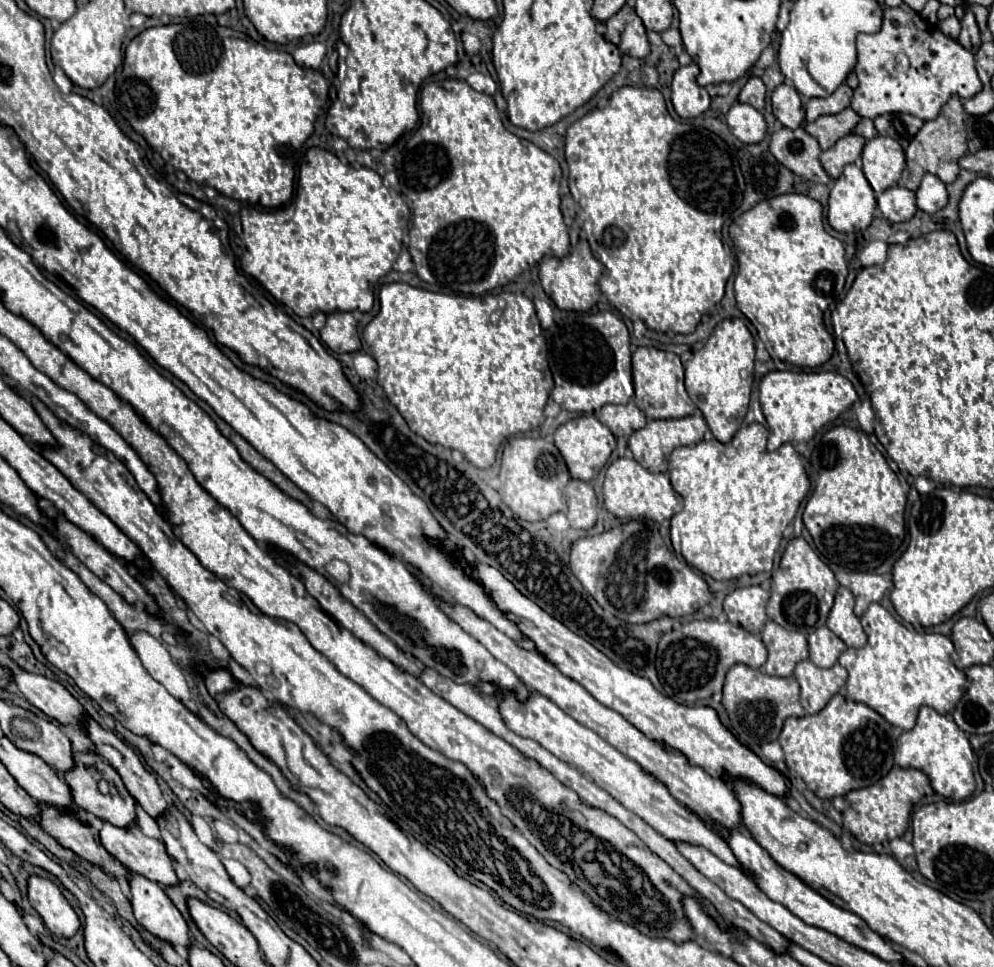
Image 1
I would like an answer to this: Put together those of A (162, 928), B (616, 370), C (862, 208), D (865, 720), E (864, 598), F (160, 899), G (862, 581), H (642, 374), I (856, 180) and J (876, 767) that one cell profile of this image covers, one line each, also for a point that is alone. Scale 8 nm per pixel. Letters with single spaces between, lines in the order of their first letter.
A F
B
C I
D J
E G
H

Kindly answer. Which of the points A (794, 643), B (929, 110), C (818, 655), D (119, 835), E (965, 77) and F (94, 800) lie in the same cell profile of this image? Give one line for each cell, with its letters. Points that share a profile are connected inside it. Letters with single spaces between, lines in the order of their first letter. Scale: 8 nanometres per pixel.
A
B E
C
D
F

